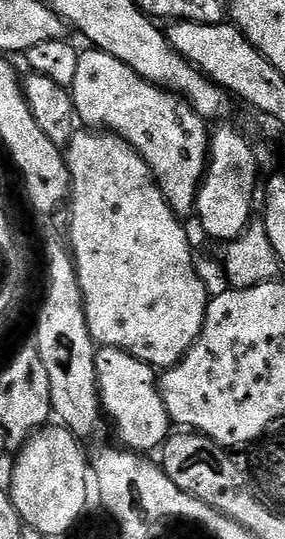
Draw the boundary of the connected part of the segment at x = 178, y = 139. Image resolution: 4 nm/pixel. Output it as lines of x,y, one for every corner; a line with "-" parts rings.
86,49
80,54
80,66
76,68
76,81
70,87
74,99
74,111
87,128
101,129
111,135
119,135
136,148
143,161
150,166
154,180
164,193
168,205
179,217
193,216
198,205
198,190
202,188
202,178
206,176
206,165
210,162
210,137
212,134
207,120
201,119
185,98
149,83
128,69
124,61
97,49

